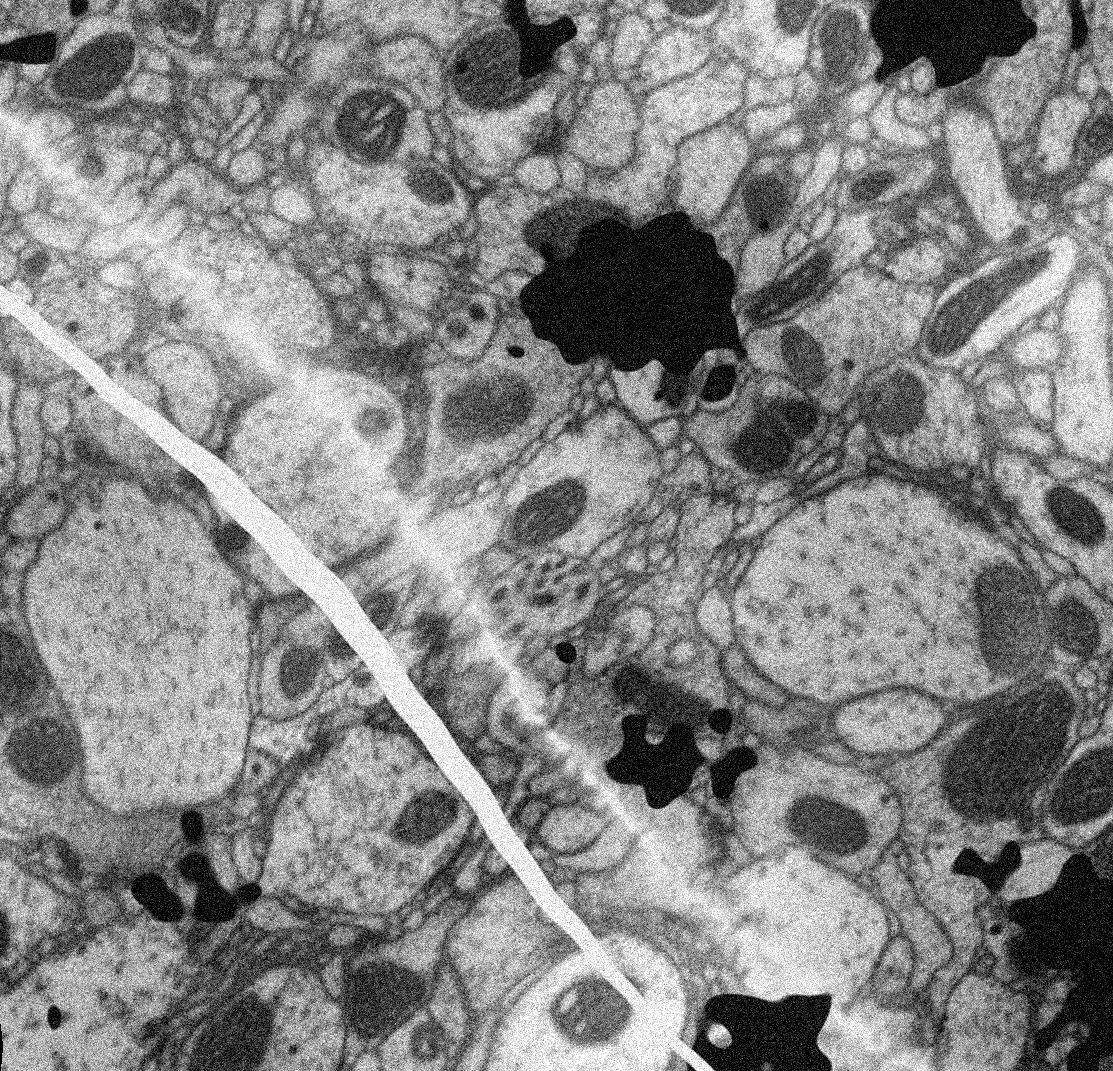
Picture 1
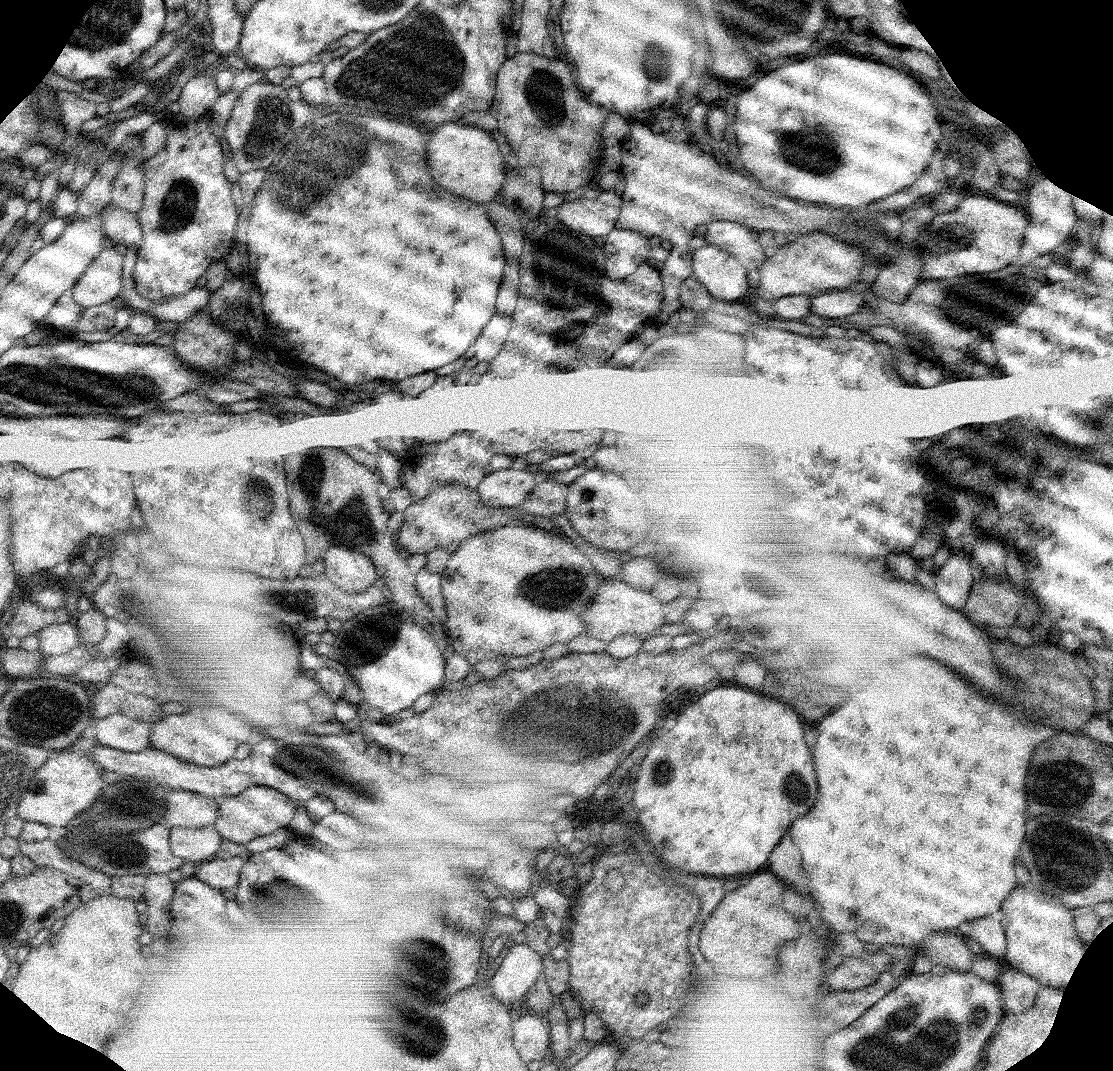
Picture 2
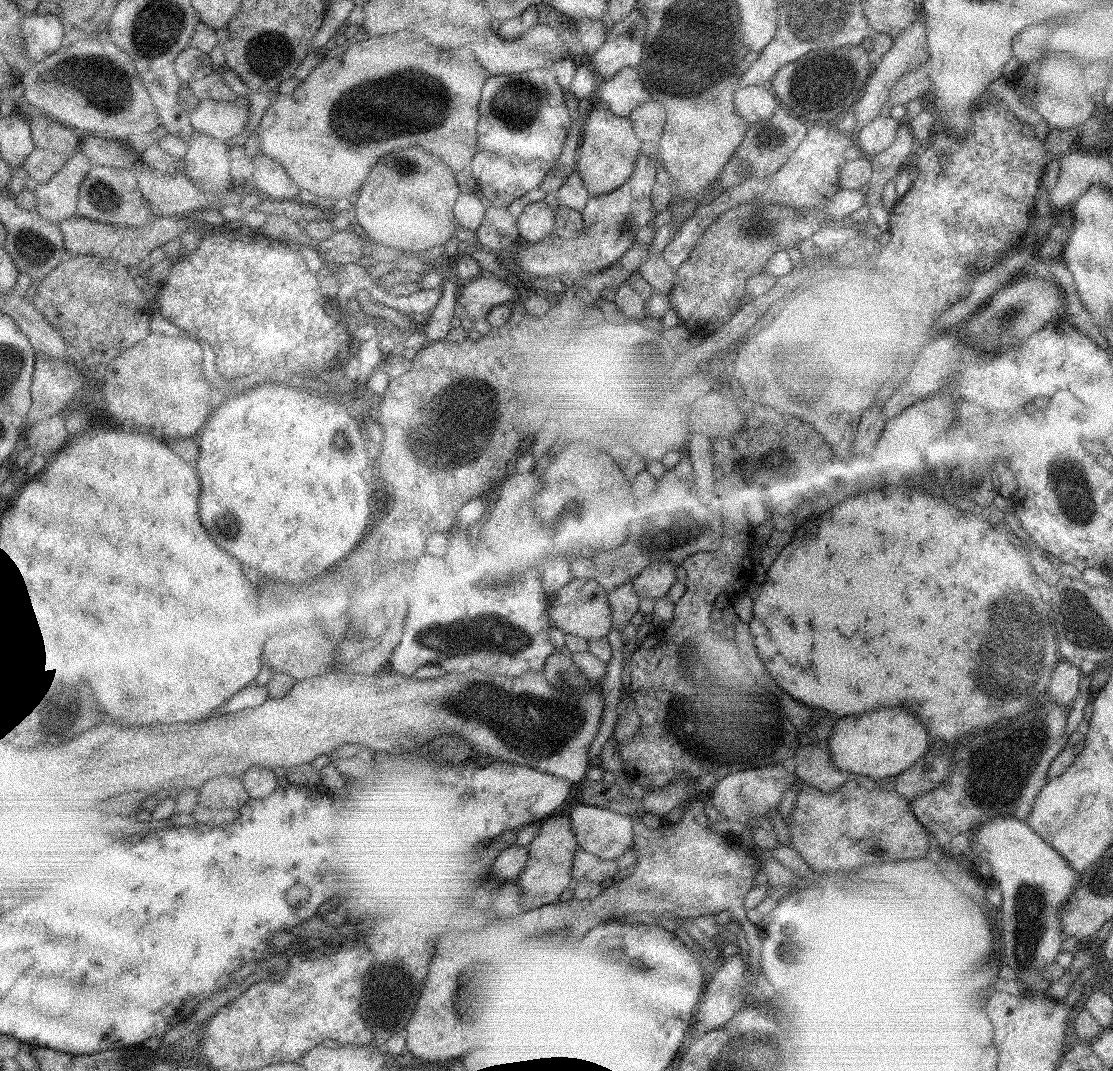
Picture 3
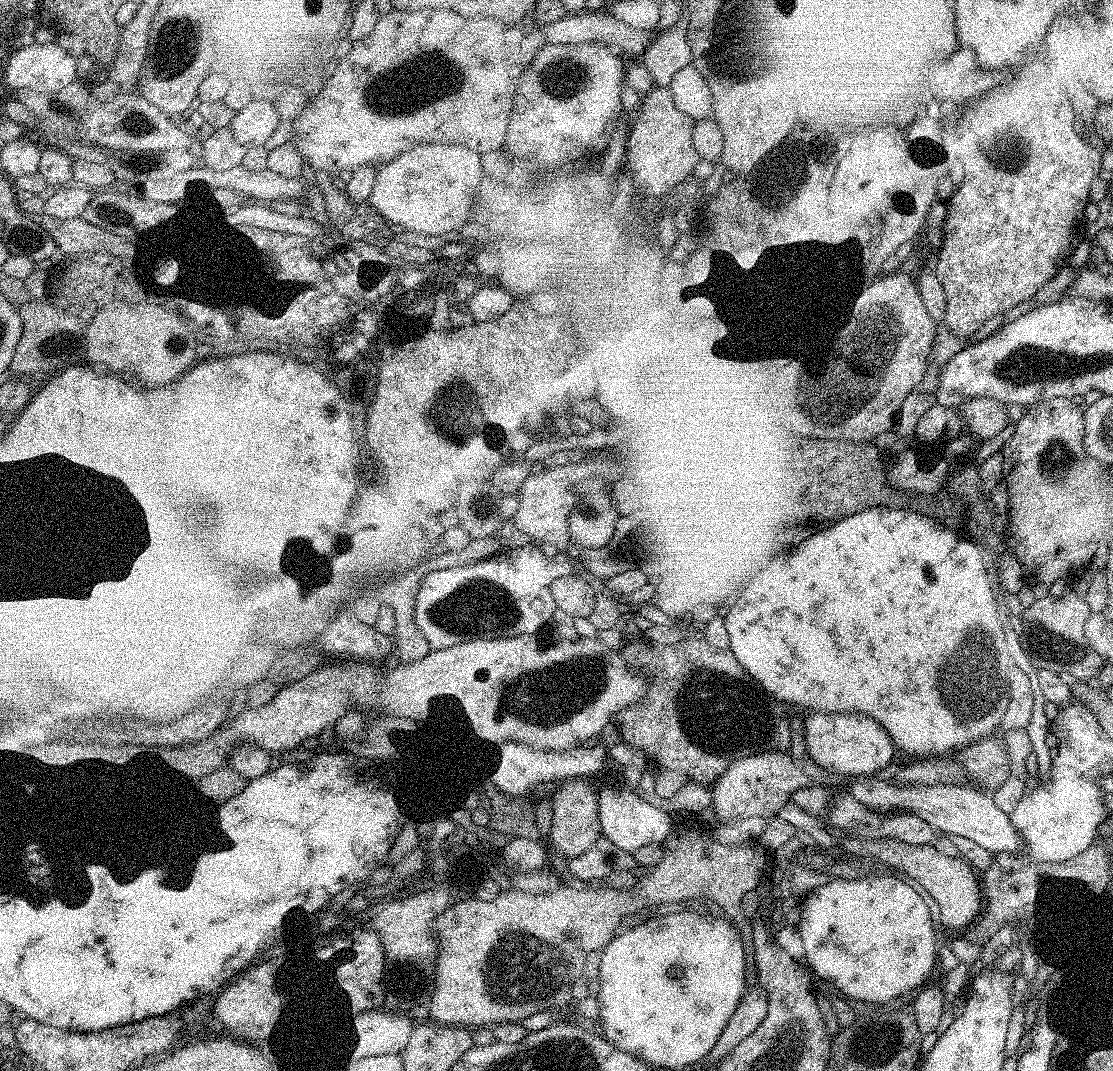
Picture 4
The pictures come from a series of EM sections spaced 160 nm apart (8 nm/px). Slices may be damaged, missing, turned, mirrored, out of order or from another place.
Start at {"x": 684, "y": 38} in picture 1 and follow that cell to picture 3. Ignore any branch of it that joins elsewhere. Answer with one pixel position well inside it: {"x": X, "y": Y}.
{"x": 648, "y": 119}

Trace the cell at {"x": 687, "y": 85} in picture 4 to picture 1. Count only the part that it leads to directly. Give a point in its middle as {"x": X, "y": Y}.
{"x": 635, "y": 34}

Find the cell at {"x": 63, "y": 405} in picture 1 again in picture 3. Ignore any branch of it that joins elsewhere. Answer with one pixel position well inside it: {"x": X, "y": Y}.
{"x": 49, "y": 437}

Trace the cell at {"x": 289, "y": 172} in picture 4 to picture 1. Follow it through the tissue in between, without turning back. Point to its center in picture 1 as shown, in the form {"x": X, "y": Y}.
{"x": 249, "y": 168}

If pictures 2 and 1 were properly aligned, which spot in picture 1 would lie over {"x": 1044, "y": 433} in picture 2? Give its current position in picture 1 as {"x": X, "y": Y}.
{"x": 260, "y": 995}

